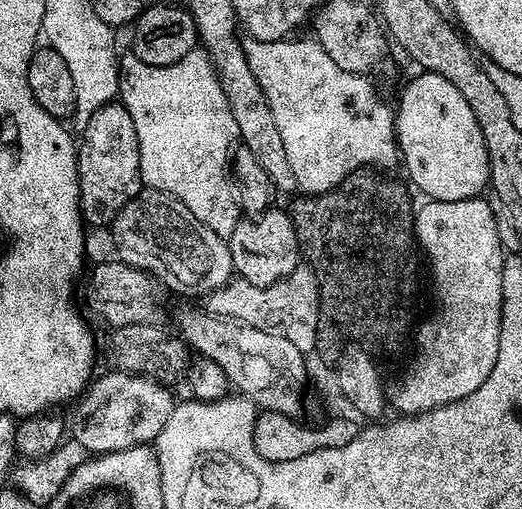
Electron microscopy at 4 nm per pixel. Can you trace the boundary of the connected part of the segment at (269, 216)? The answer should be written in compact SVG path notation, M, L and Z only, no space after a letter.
M280 207L268 209L252 219L238 220L235 231L227 240L234 274L242 281L255 283L255 287L266 289L279 283L287 275L291 275L291 271L297 269L303 257L302 247L297 242L293 218L286 210L284 213Z

